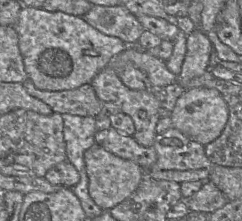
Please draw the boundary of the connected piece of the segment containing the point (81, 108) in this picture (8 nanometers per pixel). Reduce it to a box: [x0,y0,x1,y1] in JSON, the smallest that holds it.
[22,78,103,117]

